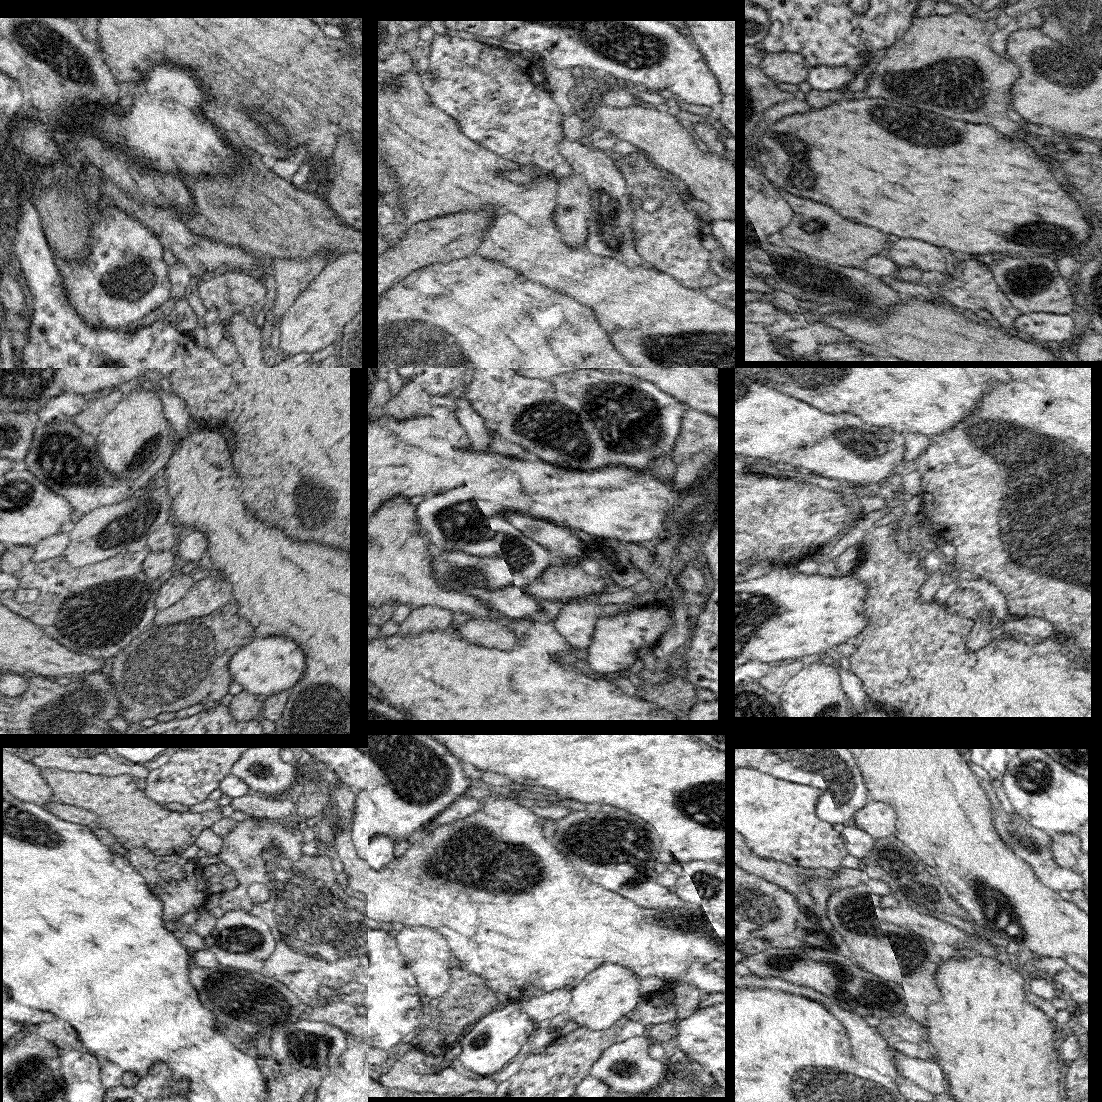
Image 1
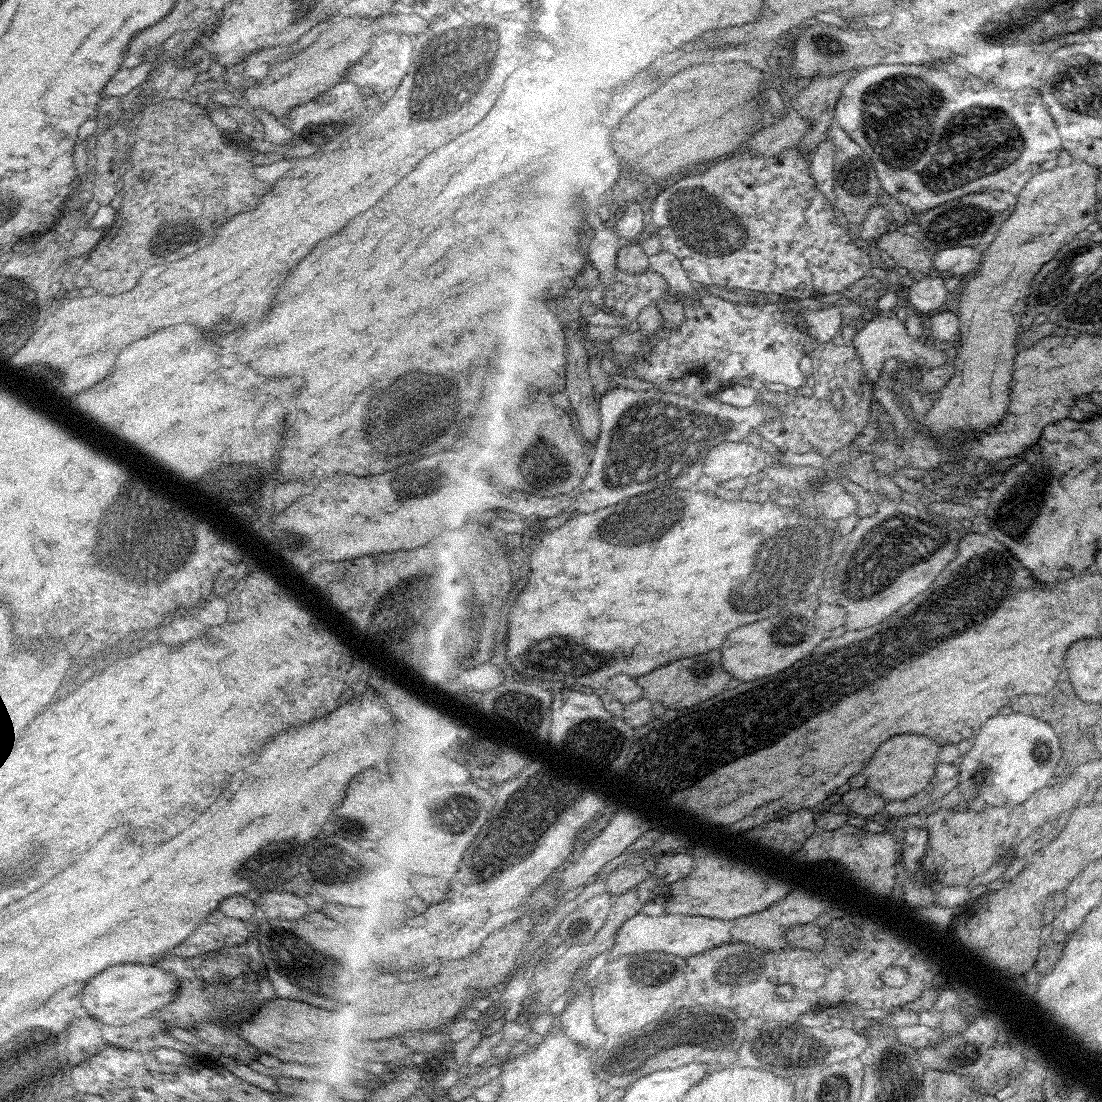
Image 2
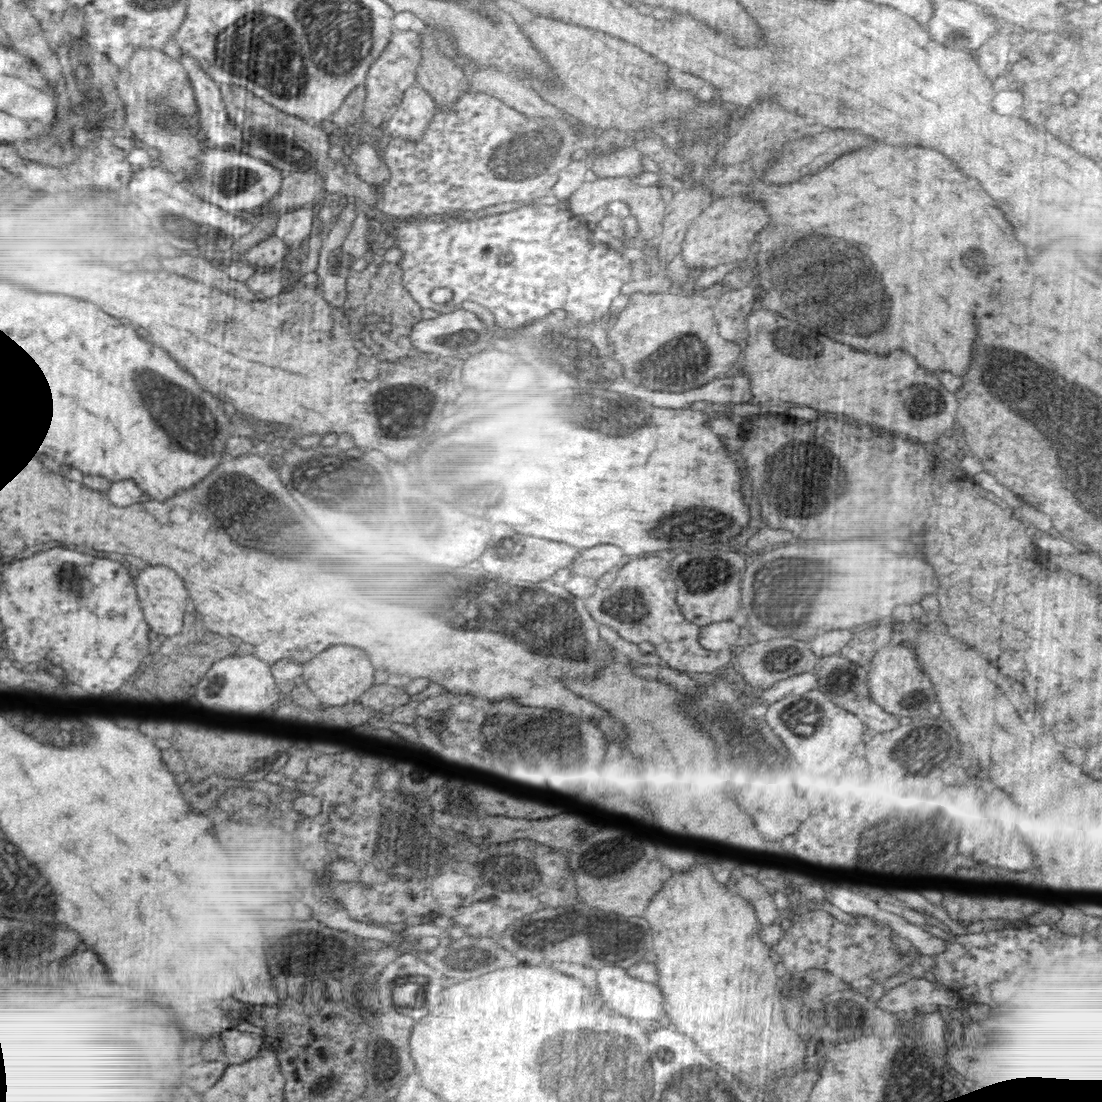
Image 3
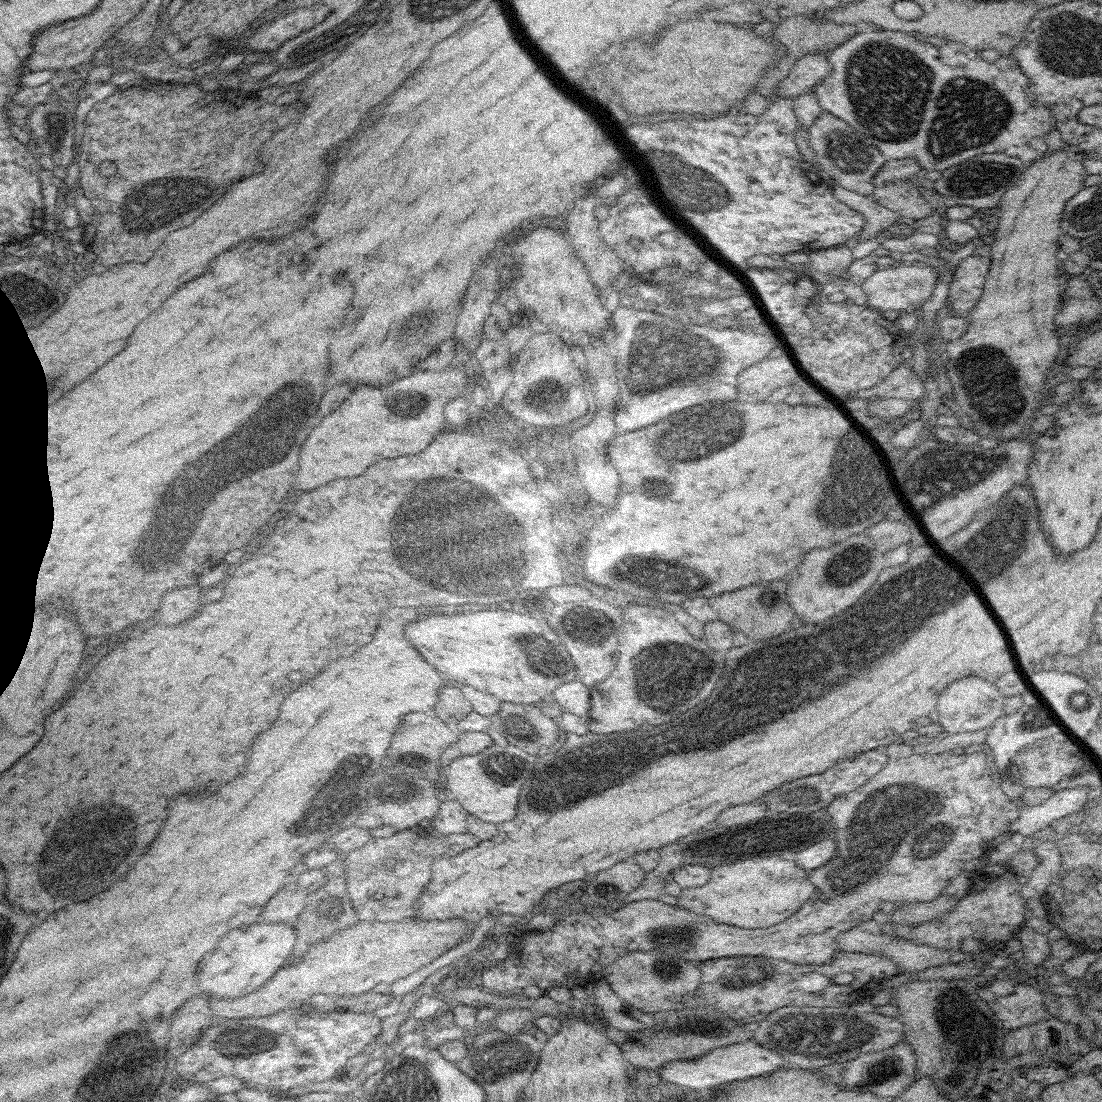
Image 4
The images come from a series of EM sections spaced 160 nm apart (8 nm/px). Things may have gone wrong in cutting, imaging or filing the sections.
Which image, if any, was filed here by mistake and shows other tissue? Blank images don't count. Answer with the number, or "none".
none

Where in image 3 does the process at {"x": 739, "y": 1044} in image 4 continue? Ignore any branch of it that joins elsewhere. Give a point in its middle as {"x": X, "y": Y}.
{"x": 639, "y": 1001}

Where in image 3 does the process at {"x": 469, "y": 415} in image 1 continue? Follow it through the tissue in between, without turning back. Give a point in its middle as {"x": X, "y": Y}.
{"x": 214, "y": 123}

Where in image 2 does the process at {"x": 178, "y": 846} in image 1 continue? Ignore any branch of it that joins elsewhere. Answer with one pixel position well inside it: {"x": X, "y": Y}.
{"x": 1008, "y": 926}

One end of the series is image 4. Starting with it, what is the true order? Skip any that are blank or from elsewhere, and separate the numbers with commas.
4, 2, 3, 1

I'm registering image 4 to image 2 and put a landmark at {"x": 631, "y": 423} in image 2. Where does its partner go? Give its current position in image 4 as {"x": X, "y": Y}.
{"x": 647, "y": 352}

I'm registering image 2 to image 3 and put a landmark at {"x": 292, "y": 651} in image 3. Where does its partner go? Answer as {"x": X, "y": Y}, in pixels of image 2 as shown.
{"x": 953, "y": 725}

